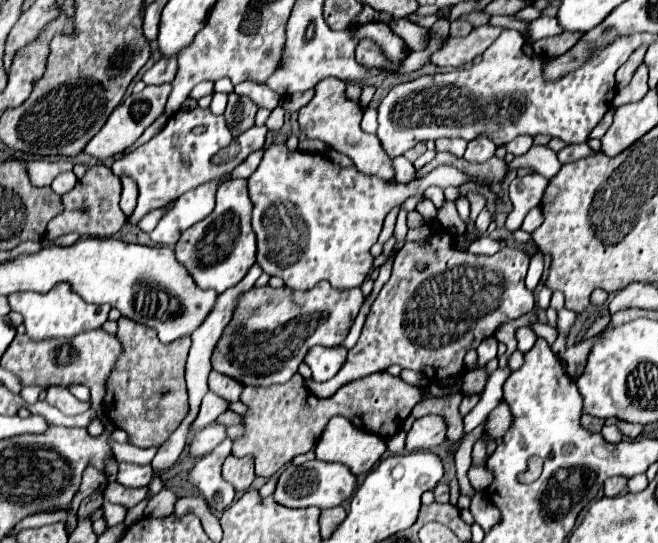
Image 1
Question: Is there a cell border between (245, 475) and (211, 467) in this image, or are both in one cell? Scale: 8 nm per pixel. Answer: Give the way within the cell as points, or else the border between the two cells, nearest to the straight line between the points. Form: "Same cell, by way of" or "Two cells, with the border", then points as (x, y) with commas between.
Two cells, with the border (234, 453), (225, 458), (221, 470), (223, 478), (233, 485), (236, 493)

